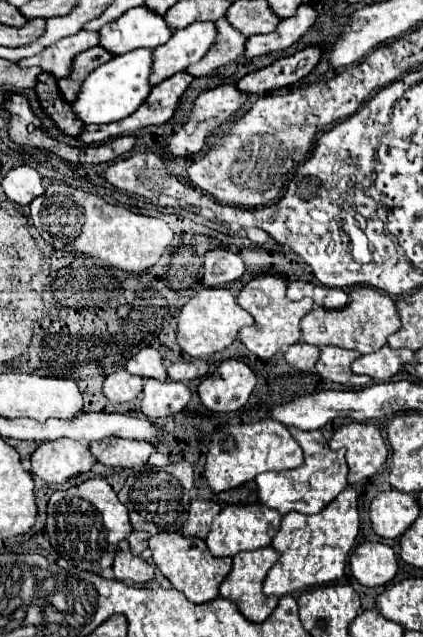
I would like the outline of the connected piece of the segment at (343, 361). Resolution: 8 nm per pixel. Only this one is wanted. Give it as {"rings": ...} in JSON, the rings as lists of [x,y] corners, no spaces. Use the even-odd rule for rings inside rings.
{"rings":[[[325,346],[321,348],[321,356],[315,364],[315,370],[321,378],[343,384],[345,388],[361,388],[371,382],[369,376],[357,376],[351,372],[351,362],[359,358],[361,354],[355,350],[345,350],[337,346]]]}

